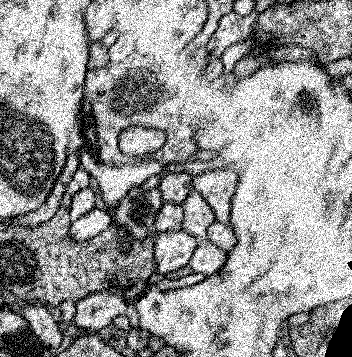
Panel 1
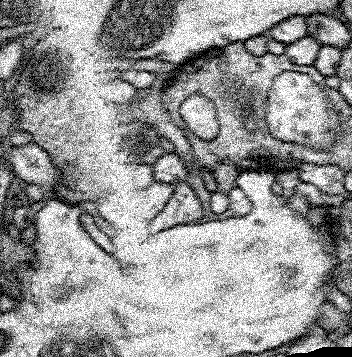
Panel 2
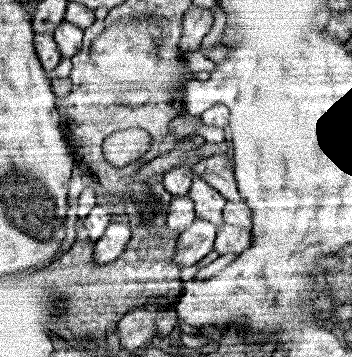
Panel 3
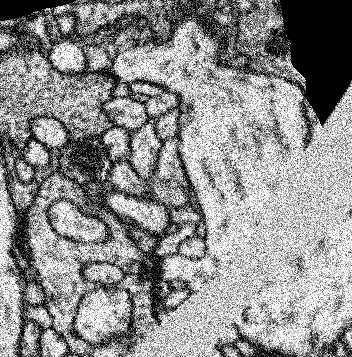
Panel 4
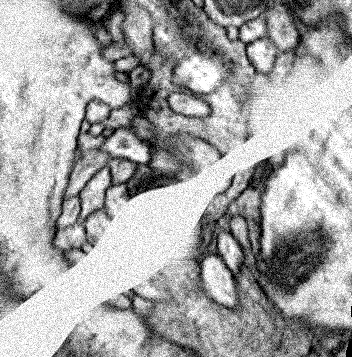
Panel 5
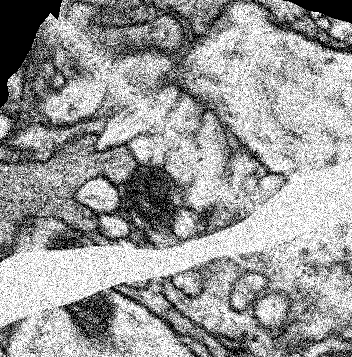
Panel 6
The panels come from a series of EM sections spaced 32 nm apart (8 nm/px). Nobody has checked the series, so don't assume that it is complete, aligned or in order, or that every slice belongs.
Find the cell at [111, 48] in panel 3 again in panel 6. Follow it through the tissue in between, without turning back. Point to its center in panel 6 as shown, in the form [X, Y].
[273, 310]

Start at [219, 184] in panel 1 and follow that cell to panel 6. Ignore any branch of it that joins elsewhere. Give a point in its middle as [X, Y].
[212, 139]

